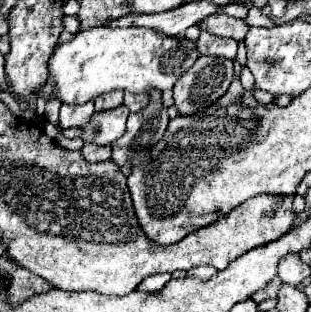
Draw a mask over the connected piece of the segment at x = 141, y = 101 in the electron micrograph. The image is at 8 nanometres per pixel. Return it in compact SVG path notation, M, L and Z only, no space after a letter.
M125 92L125 106L131 112L143 110L145 104L149 104L149 94L129 94L129 92Z

